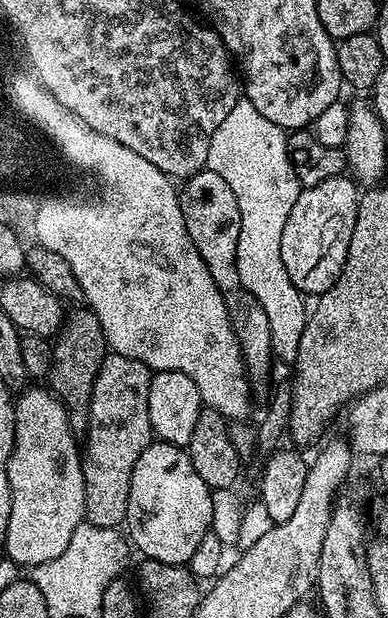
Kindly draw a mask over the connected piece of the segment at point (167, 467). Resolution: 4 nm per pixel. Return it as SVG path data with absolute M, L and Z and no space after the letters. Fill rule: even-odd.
M160 440L150 442L143 456L135 460L135 472L131 472L131 492L123 523L124 529L129 529L128 541L137 545L139 555L145 558L185 566L195 556L199 540L210 533L212 494L199 472L195 472L188 449Z

